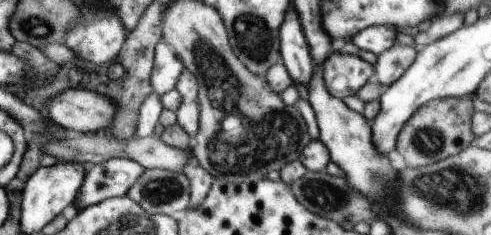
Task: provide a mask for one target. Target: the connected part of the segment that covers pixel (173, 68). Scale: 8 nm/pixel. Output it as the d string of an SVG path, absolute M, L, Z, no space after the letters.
M162 41L158 42L154 51L154 63L151 71L153 91L162 96L176 87L185 65L177 53Z

